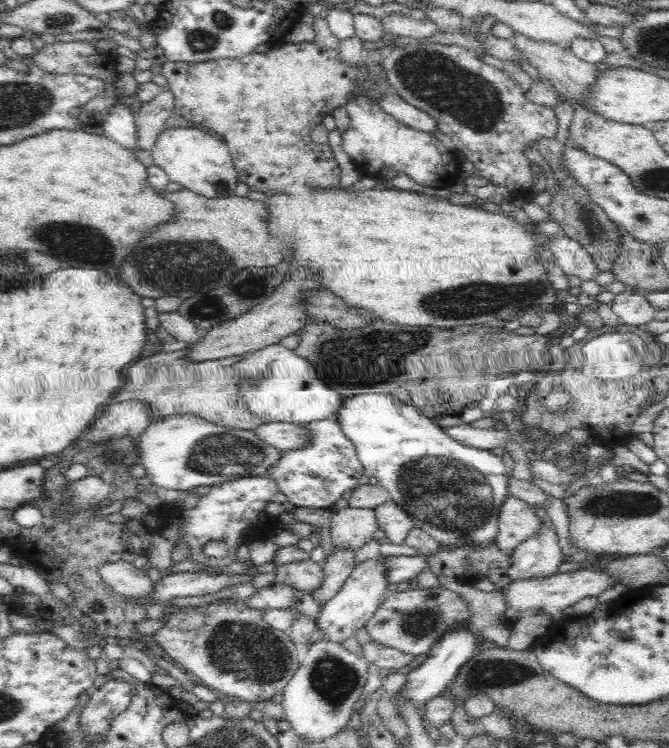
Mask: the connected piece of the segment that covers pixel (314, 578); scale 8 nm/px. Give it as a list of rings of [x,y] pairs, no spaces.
[[[310,558],[302,562],[278,565],[273,572],[276,573],[273,584],[283,583],[298,592],[310,594],[318,590],[324,580],[323,566]]]

